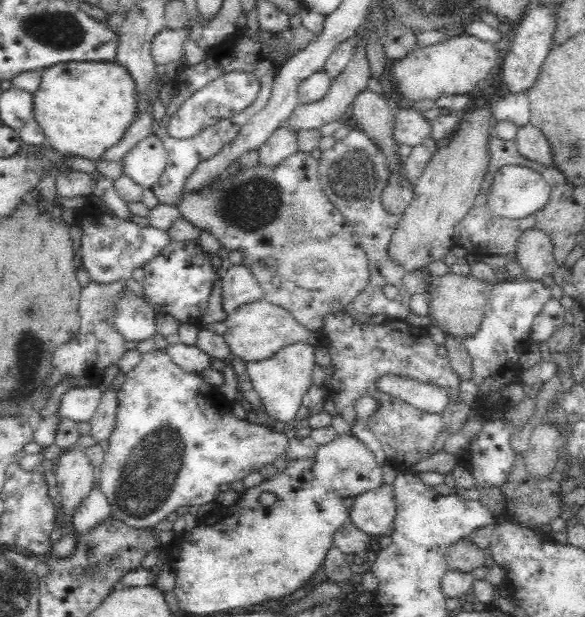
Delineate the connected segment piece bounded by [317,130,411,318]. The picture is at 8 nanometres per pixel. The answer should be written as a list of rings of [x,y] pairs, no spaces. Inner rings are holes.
[[[363,130],[347,131],[348,135],[338,140],[331,149],[317,153],[321,173],[321,189],[329,201],[345,216],[354,229],[366,256],[370,269],[370,282],[352,301],[352,312],[356,315],[389,314],[391,318],[405,318],[409,315],[410,292],[403,285],[404,267],[392,259],[388,248],[401,220],[400,215],[392,214],[384,208],[382,196],[391,182],[392,169],[386,153],[379,149]],[[394,284],[399,293],[395,299],[386,299],[382,286]]]

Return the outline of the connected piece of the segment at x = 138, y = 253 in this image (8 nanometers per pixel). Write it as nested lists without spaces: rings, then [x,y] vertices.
[[[86,203],[75,209],[76,221],[74,228],[81,232],[80,258],[84,270],[92,282],[110,284],[132,278],[136,268],[143,267],[148,260],[154,258],[169,240],[166,230],[153,226],[139,226],[133,221],[122,221],[109,210],[102,211],[99,206]]]

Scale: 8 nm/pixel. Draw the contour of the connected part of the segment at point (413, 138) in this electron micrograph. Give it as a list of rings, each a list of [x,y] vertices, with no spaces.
[[[410,107],[402,108],[395,111],[395,123],[393,126],[392,140],[396,141],[396,144],[402,146],[416,147],[423,144],[426,137],[431,134],[431,123],[424,119],[420,114],[420,111]]]

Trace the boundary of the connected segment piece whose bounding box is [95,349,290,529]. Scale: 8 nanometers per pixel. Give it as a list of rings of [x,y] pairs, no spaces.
[[[154,350],[142,354],[140,362],[127,374],[126,381],[119,388],[116,423],[112,434],[109,436],[109,446],[103,463],[97,468],[95,487],[108,499],[112,516],[132,528],[148,529],[160,520],[166,519],[168,514],[174,512],[178,506],[188,506],[195,510],[206,503],[214,505],[214,500],[220,495],[224,487],[229,487],[232,483],[244,479],[251,473],[259,472],[260,468],[264,468],[266,465],[274,464],[278,458],[285,458],[288,446],[290,446],[290,439],[285,430],[276,431],[260,424],[250,424],[236,418],[230,410],[230,402],[225,399],[218,388],[204,383],[199,378],[199,374],[184,372],[180,369],[168,355],[168,350]]]

